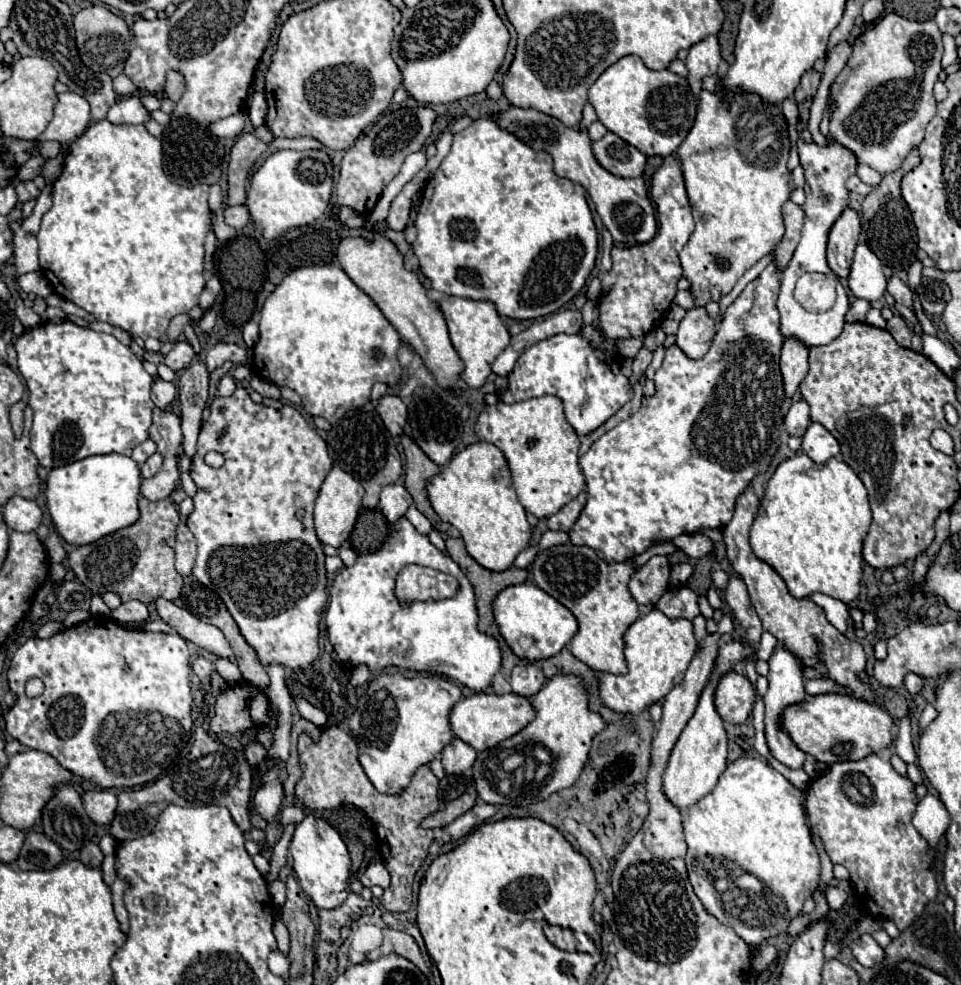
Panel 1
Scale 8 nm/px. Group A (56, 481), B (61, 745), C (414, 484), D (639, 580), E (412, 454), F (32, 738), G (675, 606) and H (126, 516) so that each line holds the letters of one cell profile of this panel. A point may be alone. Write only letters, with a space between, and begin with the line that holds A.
A H
B F
C E
D
G

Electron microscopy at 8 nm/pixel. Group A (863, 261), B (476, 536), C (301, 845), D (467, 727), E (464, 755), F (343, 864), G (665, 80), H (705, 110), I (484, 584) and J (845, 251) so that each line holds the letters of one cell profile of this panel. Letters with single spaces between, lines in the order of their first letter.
A
B
C F
D
E
G
H
I
J

